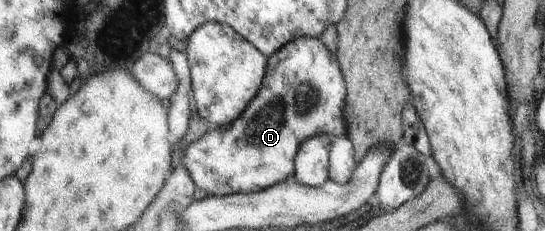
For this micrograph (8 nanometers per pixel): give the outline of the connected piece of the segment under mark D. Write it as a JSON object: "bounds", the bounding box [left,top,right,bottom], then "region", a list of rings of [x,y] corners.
{"bounds":[179,37,347,196],"region":[[[319,37],[293,38],[276,53],[269,55],[263,84],[256,97],[248,103],[244,113],[232,125],[217,126],[194,142],[189,142],[180,151],[179,164],[187,172],[193,187],[201,189],[206,196],[248,194],[268,189],[269,186],[285,181],[289,175],[293,175],[296,151],[302,141],[317,134],[326,133],[331,137],[341,137],[347,133],[343,116],[346,90],[335,54],[323,45]]]}

